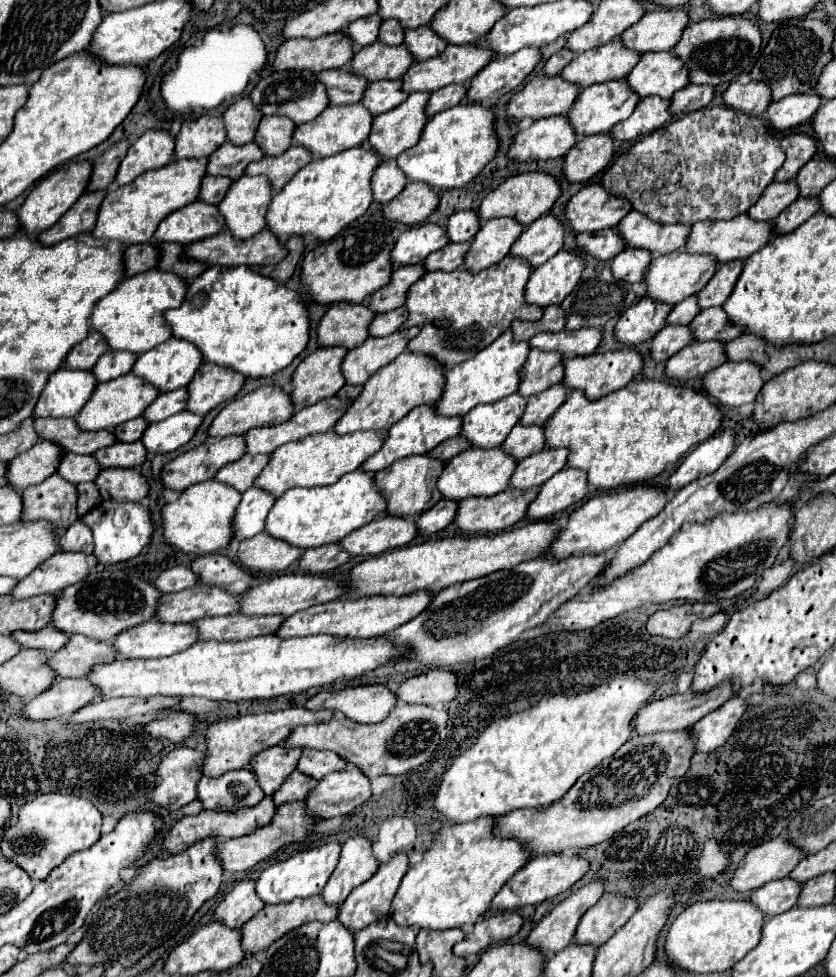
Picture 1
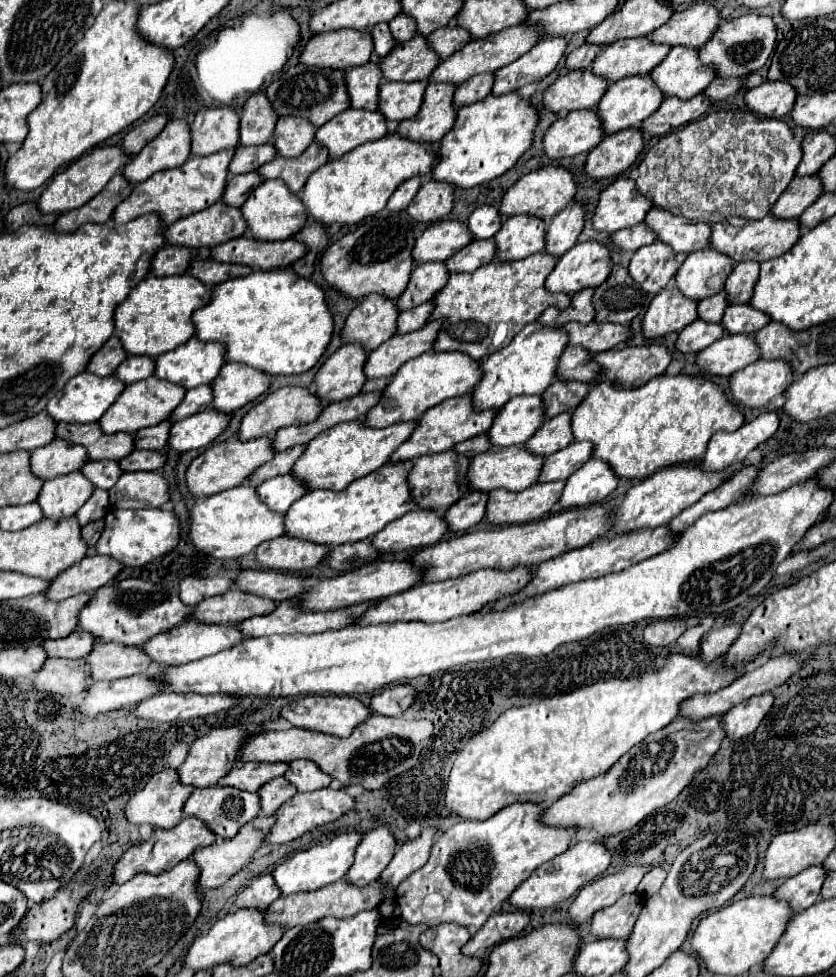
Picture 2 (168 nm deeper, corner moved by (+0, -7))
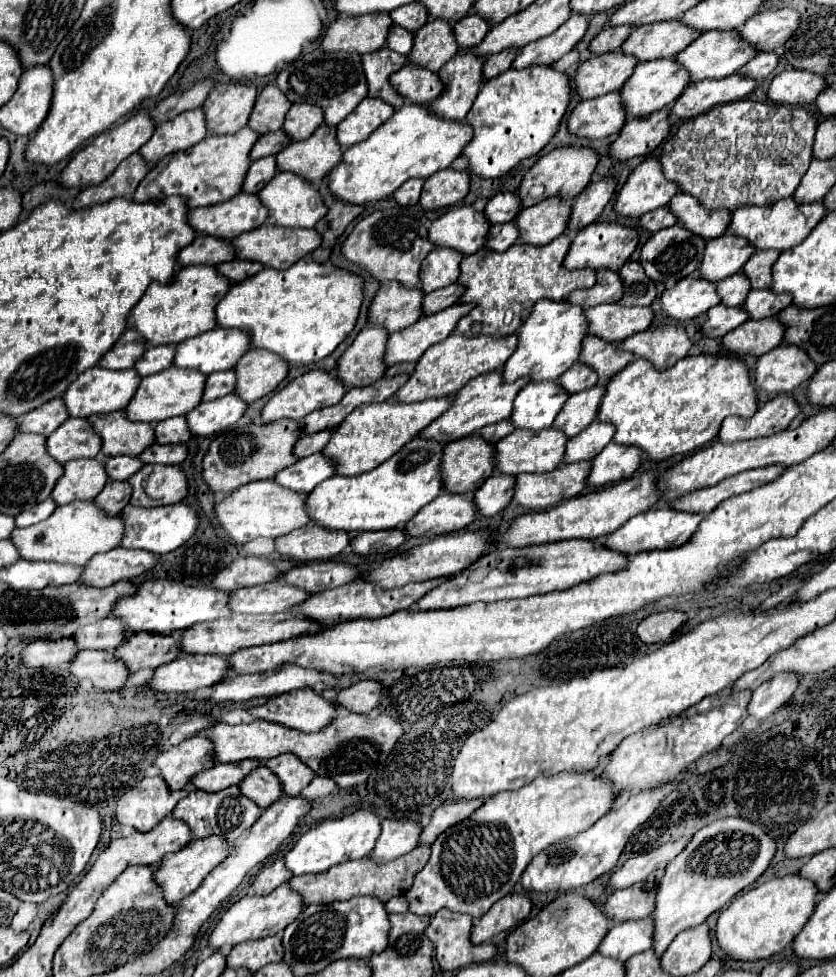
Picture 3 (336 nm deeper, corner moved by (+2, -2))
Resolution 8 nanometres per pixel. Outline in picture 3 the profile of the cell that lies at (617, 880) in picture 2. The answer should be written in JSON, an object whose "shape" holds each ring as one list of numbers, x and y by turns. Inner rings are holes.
{"shape":[[690,837,668,841,652,851,648,851,648,853,640,853,640,855,628,859,622,867,612,871,606,887,610,887,610,891,614,891,614,889,624,889,624,887,630,887,634,883,646,881,646,877,652,871,664,869,666,863,672,861,686,847,686,841,690,841]]}

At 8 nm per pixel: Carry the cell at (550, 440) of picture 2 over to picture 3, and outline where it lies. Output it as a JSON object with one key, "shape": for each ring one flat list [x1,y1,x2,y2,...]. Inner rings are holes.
{"shape":[[598,383,592,389,570,395,552,427,562,431,566,437,574,437,584,431,594,421,594,409,598,409,598,401,602,399,602,385,604,383]]}

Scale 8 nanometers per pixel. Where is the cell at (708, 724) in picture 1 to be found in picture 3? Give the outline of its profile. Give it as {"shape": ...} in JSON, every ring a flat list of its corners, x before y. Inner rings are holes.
{"shape":[[786,673,782,677,774,677,774,681,766,681,766,685,754,689,748,703,748,715,758,721,768,719,778,707,782,707,790,699,796,683,798,677,786,677]]}

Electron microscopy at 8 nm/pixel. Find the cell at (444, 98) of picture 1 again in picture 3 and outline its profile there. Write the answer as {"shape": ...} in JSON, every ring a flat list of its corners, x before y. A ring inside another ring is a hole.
{"shape":[[506,49,506,51,502,51,502,53,496,53,494,57,488,57,488,59,484,61,484,67,482,67,482,77,484,77,484,81,488,81,488,79,492,79,492,77,498,77,498,75,502,75,504,71,508,71,510,65,512,65,512,61,514,61,514,57,516,57,516,51,514,51,514,49]]}

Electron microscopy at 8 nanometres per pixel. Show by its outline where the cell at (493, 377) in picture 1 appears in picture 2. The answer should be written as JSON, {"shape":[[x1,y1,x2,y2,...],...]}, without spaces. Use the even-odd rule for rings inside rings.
{"shape":[[540,322,526,324,508,346,498,350,496,354,488,356,482,362,484,378,480,384,472,390,474,408,476,410,488,410,488,408,500,408,508,398,520,396,520,394,542,394,554,380,558,370,560,354,568,346,568,332,564,328,550,328,542,326]]}

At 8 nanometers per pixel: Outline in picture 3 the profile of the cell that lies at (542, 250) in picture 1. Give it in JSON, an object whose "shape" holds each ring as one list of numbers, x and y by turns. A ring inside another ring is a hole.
{"shape":[[606,177,606,179,600,179,600,181,592,181,572,201,572,211,570,211,564,235,574,237,580,229,584,229,586,225,594,223,596,217,606,207,606,203,610,201,610,197,614,193,614,185,616,185,616,181,612,177]]}

